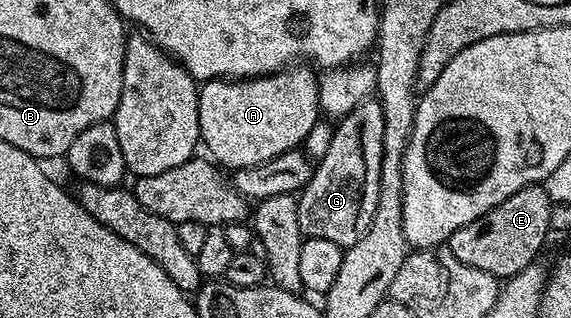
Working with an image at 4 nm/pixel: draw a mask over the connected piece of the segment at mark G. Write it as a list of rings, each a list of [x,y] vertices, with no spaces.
[[[370,97],[340,116],[333,128],[327,157],[314,166],[311,181],[299,192],[297,204],[302,236],[323,237],[323,241],[335,241],[342,249],[355,245],[355,241],[367,233],[371,217],[375,217],[382,161],[383,109],[380,99]]]

